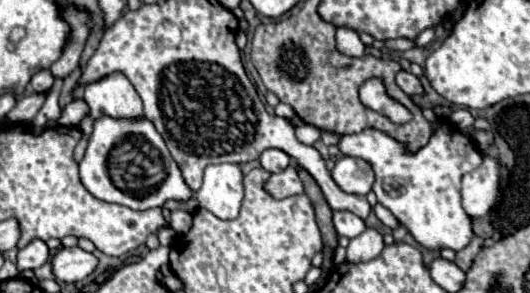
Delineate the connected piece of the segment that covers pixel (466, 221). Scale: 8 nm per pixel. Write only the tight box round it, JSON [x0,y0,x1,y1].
[339,121,483,251]

